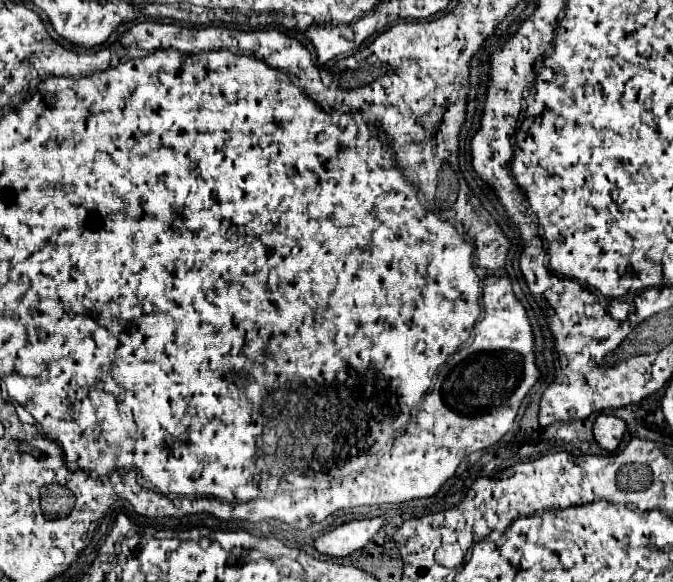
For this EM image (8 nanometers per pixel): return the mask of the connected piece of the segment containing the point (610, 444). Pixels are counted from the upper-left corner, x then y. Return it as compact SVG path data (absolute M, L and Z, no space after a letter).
M600 415L594 423L594 437L606 451L614 451L626 433L626 423L614 415Z

